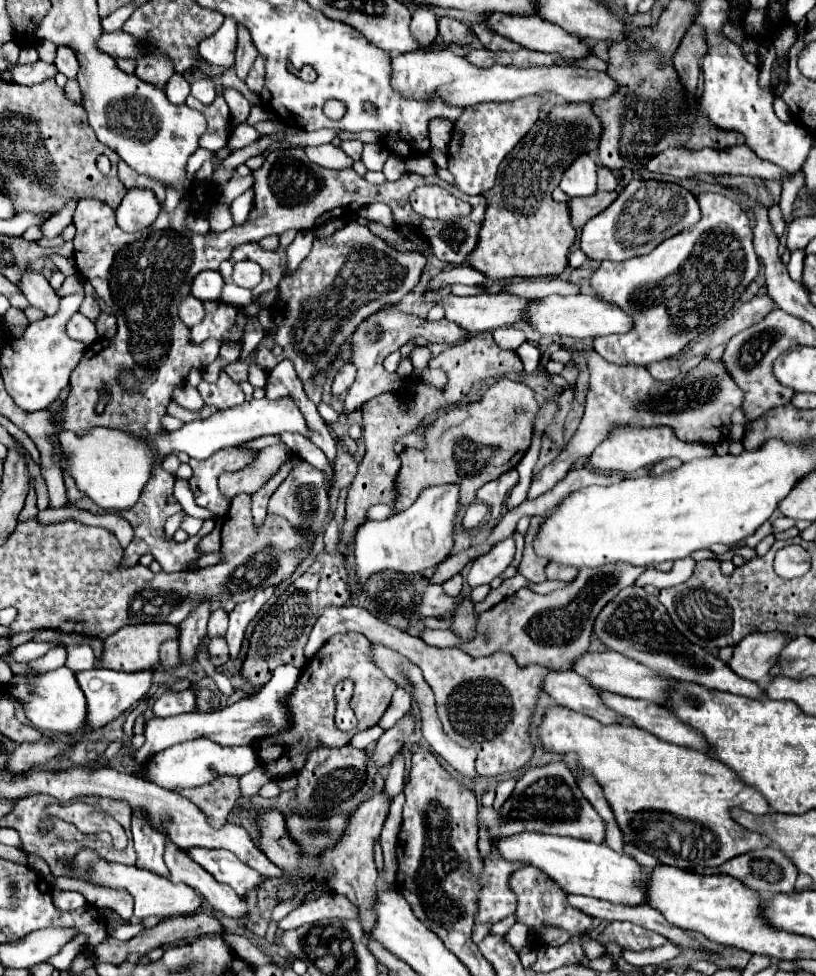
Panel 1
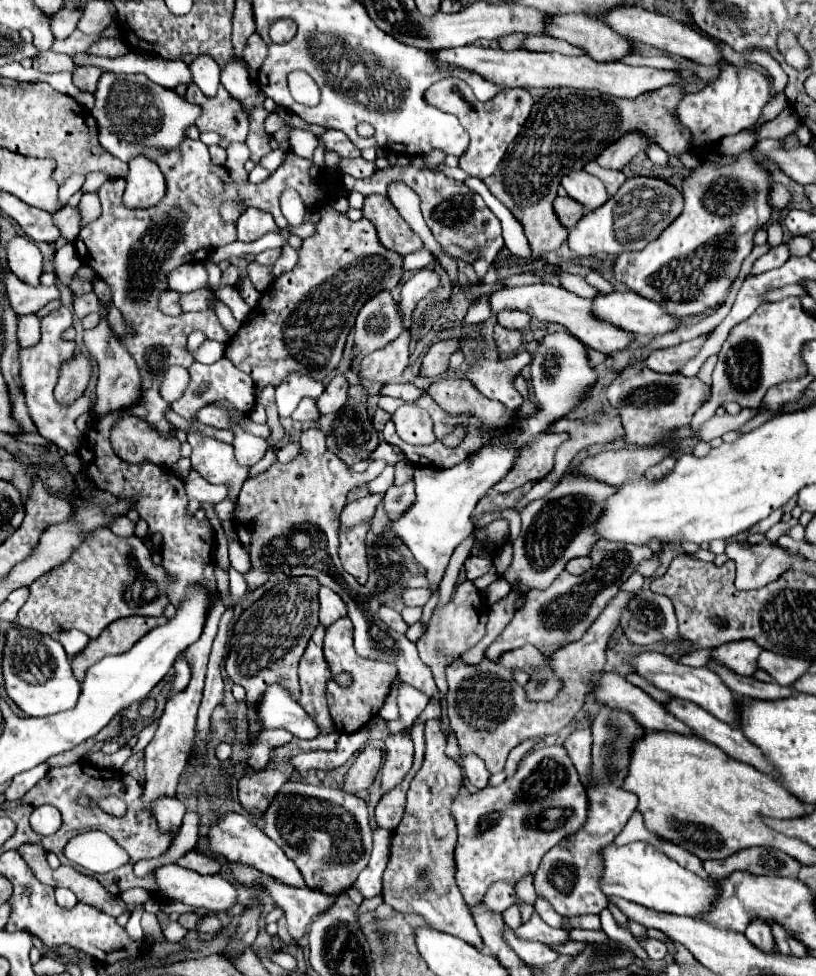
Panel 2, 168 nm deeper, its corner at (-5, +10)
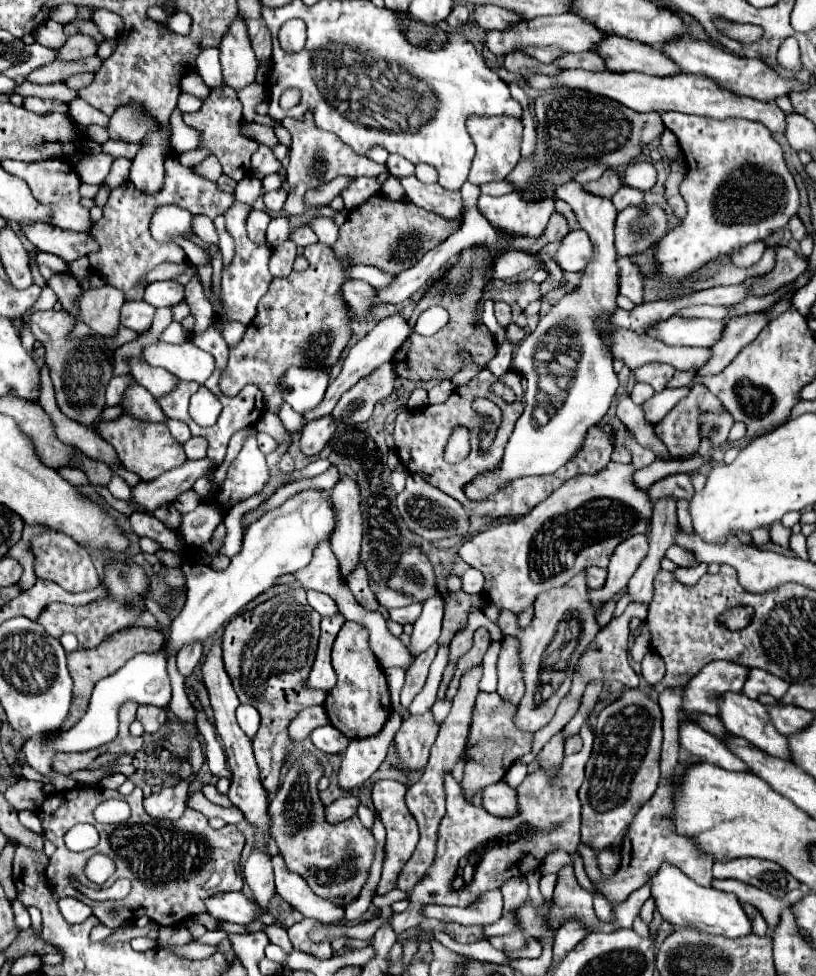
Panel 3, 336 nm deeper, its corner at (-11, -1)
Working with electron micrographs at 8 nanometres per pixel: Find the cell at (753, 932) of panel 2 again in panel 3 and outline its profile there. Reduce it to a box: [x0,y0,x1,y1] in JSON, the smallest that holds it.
[743,904,767,936]

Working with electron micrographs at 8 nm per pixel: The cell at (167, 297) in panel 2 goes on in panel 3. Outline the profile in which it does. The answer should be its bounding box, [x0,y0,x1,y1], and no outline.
[121,302,155,332]

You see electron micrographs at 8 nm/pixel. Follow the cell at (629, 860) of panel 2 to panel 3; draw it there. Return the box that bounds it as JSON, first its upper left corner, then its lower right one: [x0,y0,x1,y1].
[647,864,753,938]

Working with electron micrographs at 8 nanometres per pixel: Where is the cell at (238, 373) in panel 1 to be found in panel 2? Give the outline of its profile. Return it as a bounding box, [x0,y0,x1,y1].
[225,205,405,387]

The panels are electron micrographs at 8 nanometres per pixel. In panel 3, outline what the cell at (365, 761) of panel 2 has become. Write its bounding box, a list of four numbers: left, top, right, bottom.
[325,792,359,824]

